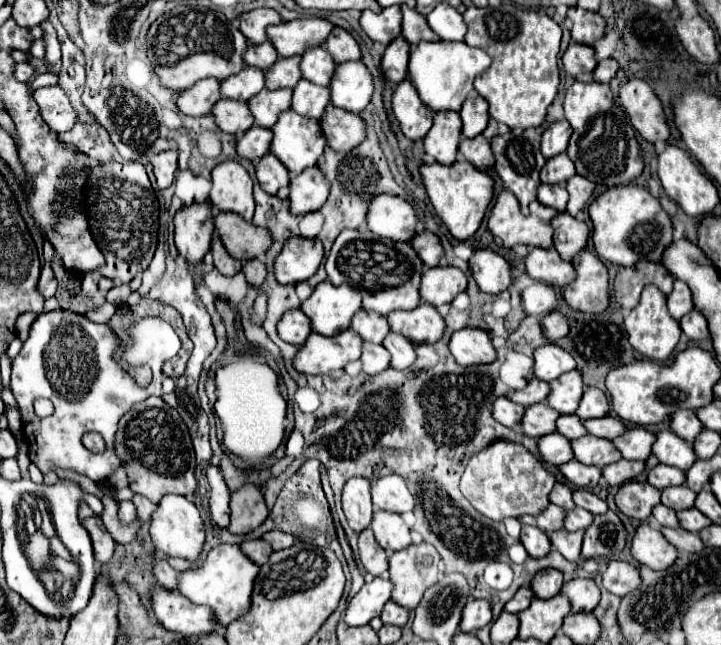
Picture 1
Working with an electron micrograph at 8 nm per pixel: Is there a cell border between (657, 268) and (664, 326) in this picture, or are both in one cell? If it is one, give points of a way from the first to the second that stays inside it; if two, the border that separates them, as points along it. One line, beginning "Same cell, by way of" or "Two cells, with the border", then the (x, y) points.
Two cells, with the border (625, 315), (629, 314), (633, 309), (635, 309), (635, 307), (637, 307), (643, 289), (648, 284), (655, 285), (655, 287), (658, 287), (666, 296)

